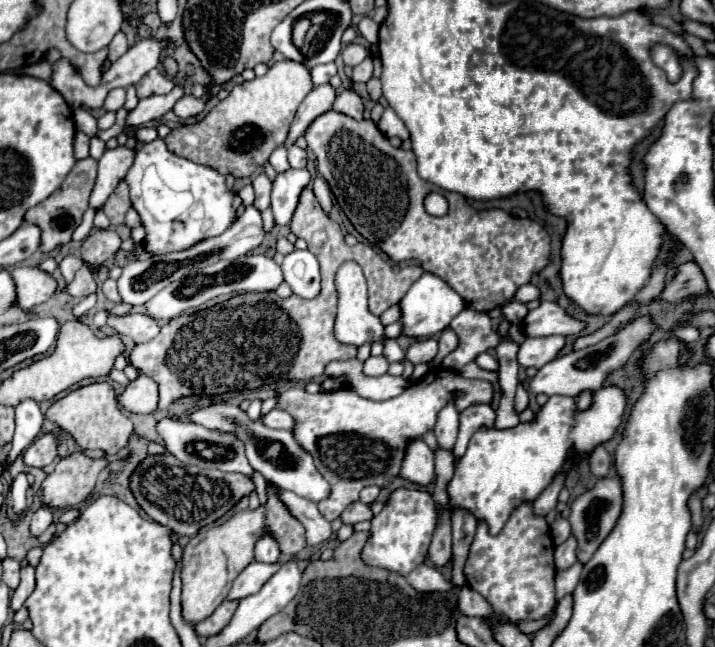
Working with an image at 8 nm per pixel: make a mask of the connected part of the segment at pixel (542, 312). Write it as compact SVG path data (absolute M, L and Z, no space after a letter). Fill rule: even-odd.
M542 302L536 310L530 310L522 322L526 336L552 336L552 334L580 334L586 322L572 318L556 302Z

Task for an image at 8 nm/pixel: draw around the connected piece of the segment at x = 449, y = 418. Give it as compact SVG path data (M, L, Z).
M446 404L440 414L438 414L438 422L434 428L434 434L438 438L438 446L444 450L452 450L456 436L458 436L458 412L454 408L454 404Z

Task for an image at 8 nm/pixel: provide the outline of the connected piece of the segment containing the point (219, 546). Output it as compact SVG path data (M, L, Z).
M262 504L236 512L224 524L210 528L202 536L192 538L184 548L182 566L182 616L188 624L206 620L228 596L234 578L252 562L254 544L262 534Z

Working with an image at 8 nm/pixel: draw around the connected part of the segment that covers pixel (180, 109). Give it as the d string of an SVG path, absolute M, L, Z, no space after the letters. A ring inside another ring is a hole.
M182 98L174 104L172 112L178 116L178 118L190 118L190 116L196 116L204 110L204 104L206 104L206 98L202 100L196 100L196 98Z

